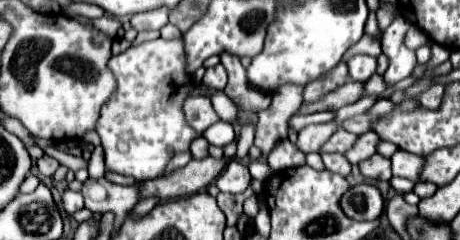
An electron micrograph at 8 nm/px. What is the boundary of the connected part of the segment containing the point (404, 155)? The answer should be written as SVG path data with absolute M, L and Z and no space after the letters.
M396 151L392 157L392 173L394 177L406 177L410 181L417 182L420 169L424 167L424 159L418 155L412 155L408 151Z

